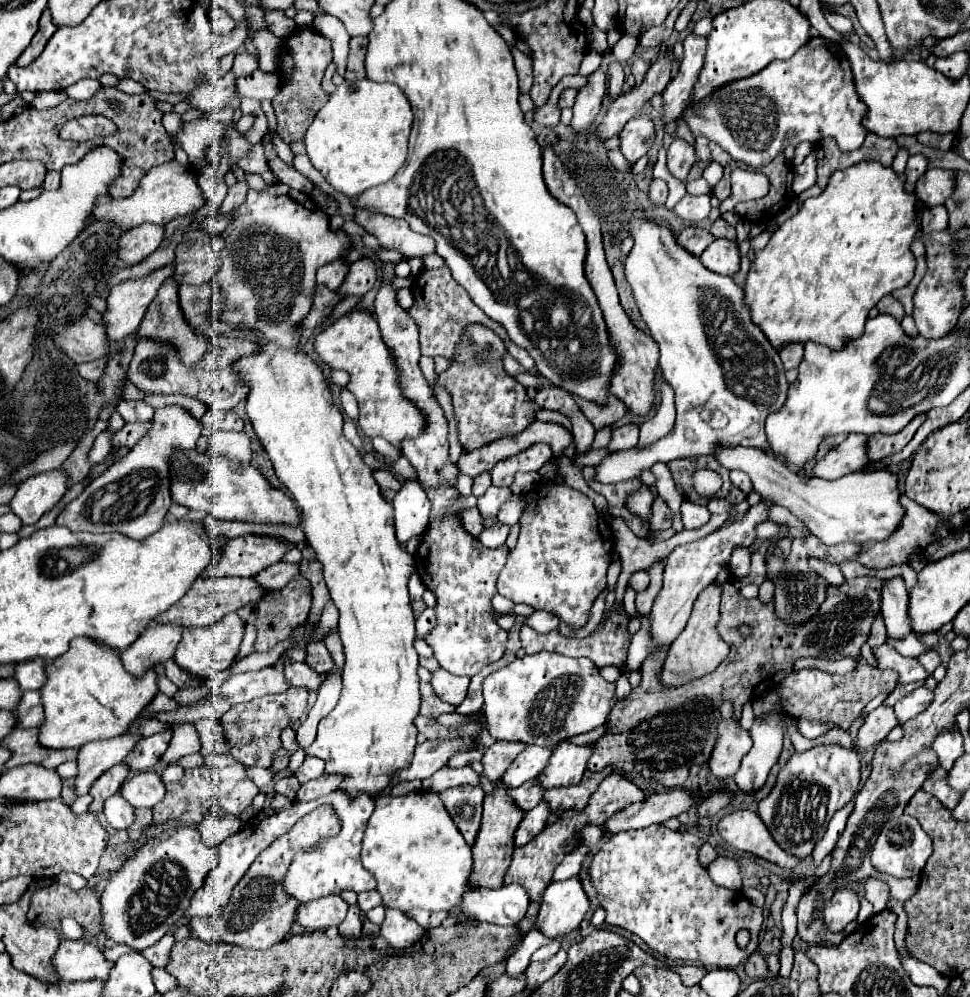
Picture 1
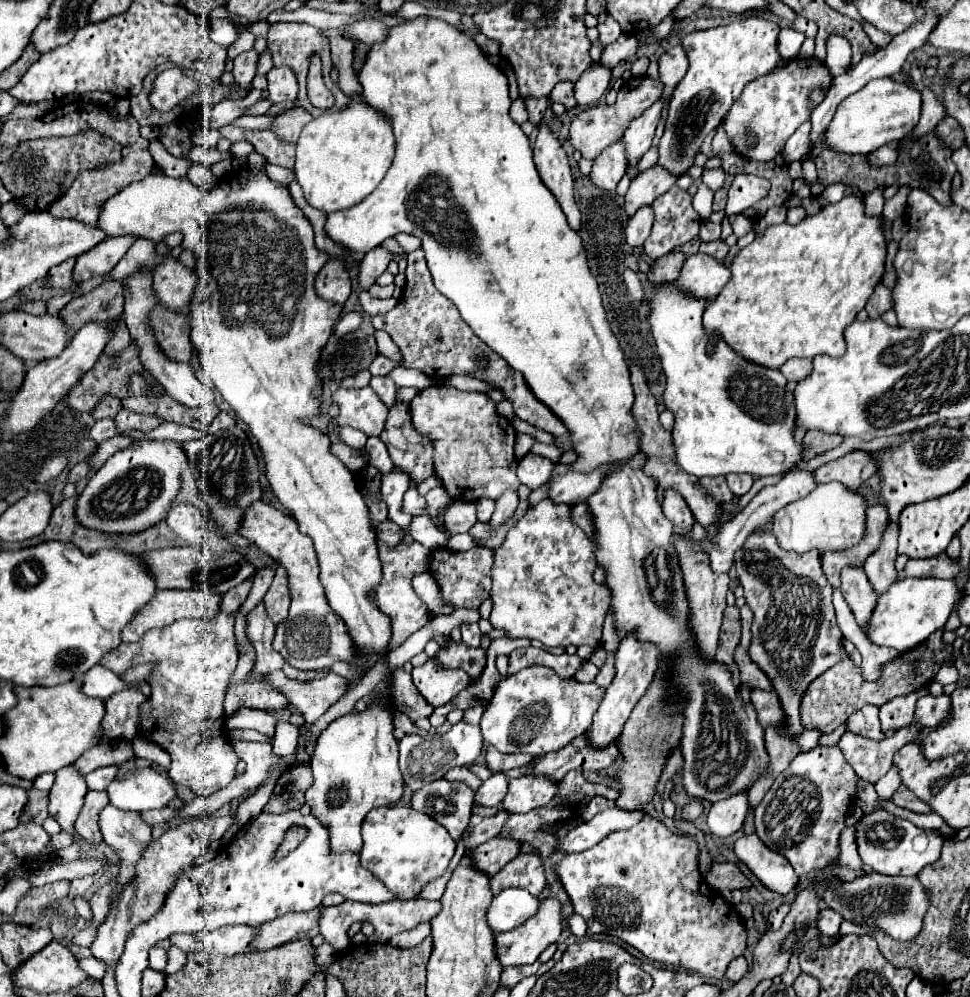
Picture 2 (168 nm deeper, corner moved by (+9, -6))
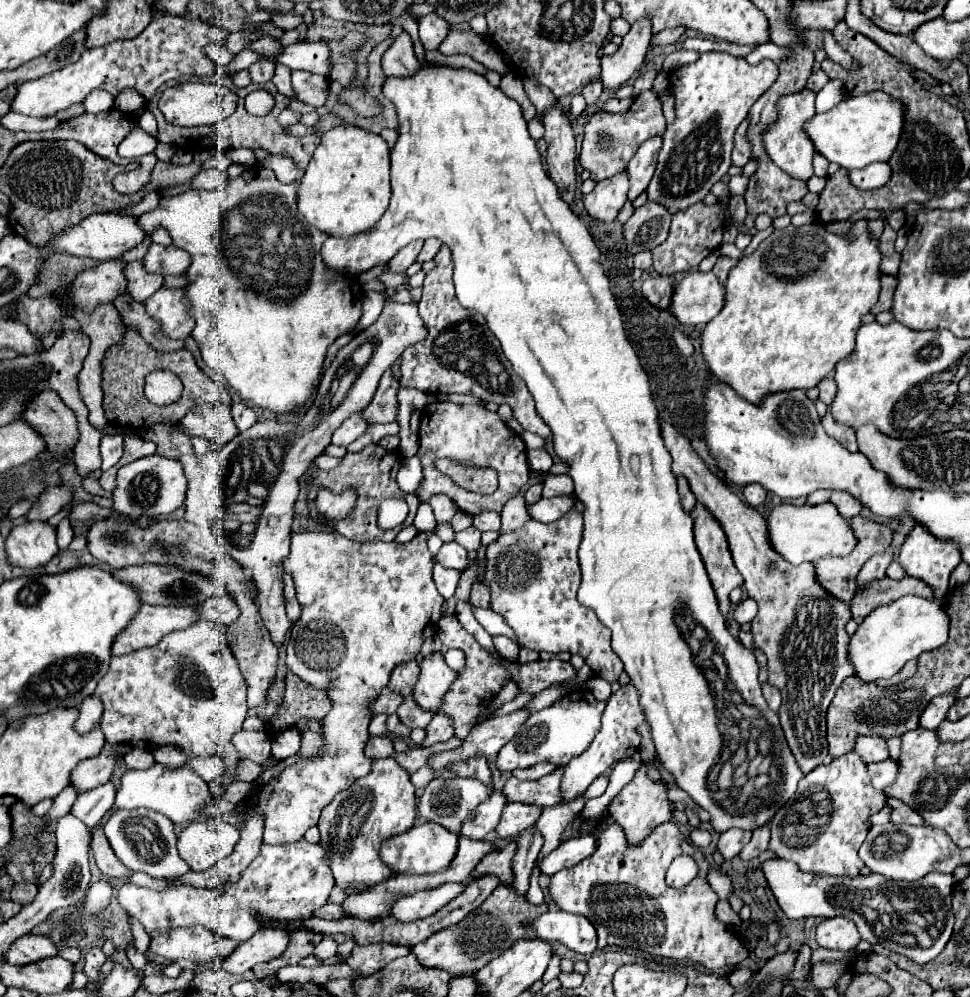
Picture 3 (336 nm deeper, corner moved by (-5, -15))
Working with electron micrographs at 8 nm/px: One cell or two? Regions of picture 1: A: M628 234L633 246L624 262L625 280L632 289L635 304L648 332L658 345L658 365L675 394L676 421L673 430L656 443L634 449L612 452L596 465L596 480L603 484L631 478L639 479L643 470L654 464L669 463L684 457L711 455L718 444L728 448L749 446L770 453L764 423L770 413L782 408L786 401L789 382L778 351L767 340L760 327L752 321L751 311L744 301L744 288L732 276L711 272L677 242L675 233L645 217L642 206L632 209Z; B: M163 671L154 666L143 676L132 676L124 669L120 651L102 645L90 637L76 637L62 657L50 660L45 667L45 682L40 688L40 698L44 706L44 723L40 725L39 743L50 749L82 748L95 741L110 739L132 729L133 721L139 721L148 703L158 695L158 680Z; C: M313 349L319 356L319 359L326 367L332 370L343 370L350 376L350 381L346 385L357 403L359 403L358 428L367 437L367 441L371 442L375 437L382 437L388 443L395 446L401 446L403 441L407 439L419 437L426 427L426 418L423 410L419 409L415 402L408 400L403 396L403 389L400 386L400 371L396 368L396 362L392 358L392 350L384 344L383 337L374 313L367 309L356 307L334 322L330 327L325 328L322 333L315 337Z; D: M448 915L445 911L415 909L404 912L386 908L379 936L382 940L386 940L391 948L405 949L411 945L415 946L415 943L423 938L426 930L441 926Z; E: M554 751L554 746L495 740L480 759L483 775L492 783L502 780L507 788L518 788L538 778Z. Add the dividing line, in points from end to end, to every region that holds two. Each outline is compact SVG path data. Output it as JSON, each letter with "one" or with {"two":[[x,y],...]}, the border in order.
{"A":"one","B":"one","C":"one","D":{"two":[[406,912],[408,916],[426,929]]},"E":{"two":[[526,744],[501,775],[502,779]]}}

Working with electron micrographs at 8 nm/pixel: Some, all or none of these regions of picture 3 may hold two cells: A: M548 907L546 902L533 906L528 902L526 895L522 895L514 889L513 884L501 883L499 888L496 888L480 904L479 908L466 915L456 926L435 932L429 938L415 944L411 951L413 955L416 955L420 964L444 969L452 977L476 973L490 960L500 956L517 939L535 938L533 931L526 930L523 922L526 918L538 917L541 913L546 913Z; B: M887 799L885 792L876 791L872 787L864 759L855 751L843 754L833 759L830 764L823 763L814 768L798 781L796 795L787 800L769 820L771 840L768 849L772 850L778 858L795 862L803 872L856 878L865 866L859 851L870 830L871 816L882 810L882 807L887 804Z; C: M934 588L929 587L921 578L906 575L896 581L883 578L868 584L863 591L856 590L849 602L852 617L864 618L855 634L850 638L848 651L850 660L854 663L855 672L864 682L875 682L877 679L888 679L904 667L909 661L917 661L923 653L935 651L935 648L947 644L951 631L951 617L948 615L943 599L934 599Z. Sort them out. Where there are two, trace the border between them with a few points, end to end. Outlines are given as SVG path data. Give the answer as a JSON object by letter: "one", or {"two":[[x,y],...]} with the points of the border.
{"A":"one","B":"one","C":{"two":[[933,598],[907,594],[890,603],[878,605],[864,618]]}}

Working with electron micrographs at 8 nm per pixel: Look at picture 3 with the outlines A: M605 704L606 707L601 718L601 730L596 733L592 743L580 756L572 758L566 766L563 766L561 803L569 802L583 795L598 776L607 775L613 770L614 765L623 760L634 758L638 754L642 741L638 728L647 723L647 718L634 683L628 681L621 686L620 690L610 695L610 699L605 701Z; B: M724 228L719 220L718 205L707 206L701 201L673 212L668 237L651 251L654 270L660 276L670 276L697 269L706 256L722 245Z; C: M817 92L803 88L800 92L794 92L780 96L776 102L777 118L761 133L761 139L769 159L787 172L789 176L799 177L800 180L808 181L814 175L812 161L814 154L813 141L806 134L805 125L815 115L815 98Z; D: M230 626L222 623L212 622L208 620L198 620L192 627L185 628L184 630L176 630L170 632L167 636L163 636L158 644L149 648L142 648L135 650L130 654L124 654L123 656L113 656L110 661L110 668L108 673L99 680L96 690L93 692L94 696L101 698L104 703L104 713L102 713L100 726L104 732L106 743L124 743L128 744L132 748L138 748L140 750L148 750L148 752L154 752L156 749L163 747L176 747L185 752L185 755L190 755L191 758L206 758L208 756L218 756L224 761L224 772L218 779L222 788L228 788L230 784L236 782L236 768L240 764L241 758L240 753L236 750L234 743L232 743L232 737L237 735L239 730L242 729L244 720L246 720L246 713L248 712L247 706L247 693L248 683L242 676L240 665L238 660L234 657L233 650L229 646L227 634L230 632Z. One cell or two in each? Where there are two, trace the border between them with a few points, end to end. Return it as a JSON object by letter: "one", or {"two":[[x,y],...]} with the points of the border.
{"A":"one","B":"one","C":"one","D":"one"}

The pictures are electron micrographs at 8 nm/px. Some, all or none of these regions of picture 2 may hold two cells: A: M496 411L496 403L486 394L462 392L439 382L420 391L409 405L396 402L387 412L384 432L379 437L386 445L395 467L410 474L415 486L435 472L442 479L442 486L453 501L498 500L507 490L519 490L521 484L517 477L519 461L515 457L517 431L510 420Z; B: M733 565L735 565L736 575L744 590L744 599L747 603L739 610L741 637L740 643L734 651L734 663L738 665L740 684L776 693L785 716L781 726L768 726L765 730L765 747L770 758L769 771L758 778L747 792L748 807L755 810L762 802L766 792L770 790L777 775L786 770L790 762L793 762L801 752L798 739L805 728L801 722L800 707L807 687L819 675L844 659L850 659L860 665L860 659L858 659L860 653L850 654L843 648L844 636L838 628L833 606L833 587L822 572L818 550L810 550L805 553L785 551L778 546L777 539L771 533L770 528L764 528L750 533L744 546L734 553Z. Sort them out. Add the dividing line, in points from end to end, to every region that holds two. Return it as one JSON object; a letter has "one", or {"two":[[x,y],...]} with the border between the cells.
{"A":{"two":[[409,405],[411,424],[431,443],[434,471]]},"B":{"two":[[747,604],[752,613],[748,655],[767,677],[773,690]]}}

